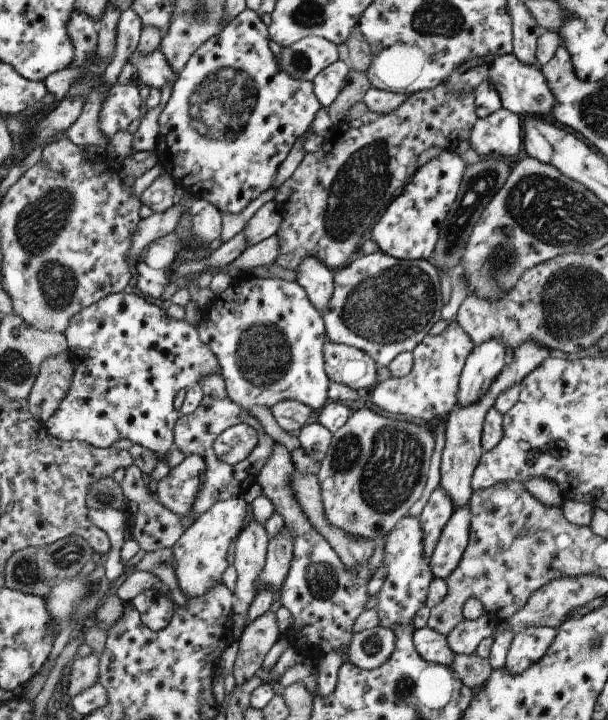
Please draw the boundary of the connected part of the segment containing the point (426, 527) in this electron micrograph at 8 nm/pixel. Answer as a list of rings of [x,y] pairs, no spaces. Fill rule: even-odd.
[[[438,486],[435,487],[417,516],[421,534],[423,534],[423,554],[425,554],[425,560],[428,560],[431,556],[439,533],[447,520],[449,520],[453,509],[449,496],[445,496],[445,490]]]

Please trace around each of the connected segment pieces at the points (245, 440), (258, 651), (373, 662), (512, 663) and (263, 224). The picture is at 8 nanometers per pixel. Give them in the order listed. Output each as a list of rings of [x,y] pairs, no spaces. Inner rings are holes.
[[[247,424],[227,427],[213,441],[213,454],[221,462],[234,465],[249,456],[257,444],[257,432]]]
[[[274,609],[261,614],[245,626],[237,640],[238,650],[232,667],[234,684],[243,684],[257,673],[263,657],[280,636]]]
[[[383,626],[352,632],[346,660],[351,662],[356,670],[377,668],[391,656],[393,642],[395,642],[393,632]]]
[[[529,627],[514,633],[503,668],[509,674],[521,674],[523,670],[527,670],[547,652],[555,633],[556,629],[553,627]]]
[[[271,200],[263,204],[247,220],[240,232],[245,236],[245,244],[248,247],[261,242],[271,234],[275,234],[279,224],[281,224],[281,214],[278,212],[276,204]]]

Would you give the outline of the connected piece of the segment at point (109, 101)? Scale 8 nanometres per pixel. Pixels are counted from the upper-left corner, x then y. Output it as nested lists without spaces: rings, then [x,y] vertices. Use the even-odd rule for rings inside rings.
[[[115,83],[107,90],[103,98],[105,102],[101,104],[99,110],[99,124],[97,124],[97,128],[105,138],[110,139],[117,130],[122,130],[131,120],[139,118],[142,100],[138,89],[136,84],[123,86]]]

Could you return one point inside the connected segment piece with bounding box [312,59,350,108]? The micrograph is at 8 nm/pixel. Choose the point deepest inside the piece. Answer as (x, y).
(326, 85)

